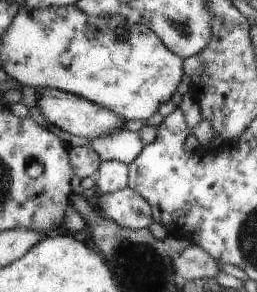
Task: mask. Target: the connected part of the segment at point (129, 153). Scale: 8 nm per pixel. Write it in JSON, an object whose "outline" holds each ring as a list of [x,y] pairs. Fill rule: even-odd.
{"outline":[[[118,130],[102,137],[89,140],[90,147],[101,161],[114,160],[130,165],[144,147],[142,139],[137,132]]]}

